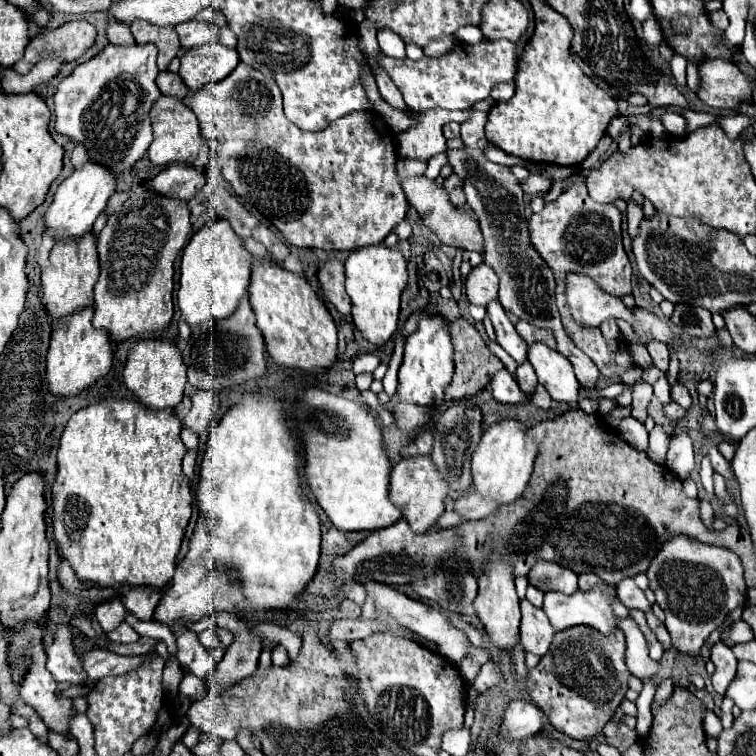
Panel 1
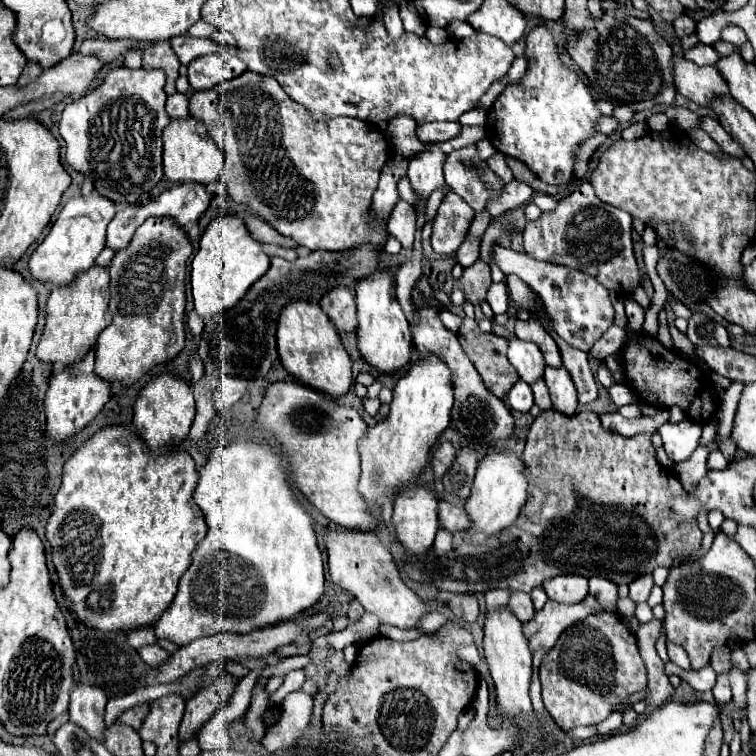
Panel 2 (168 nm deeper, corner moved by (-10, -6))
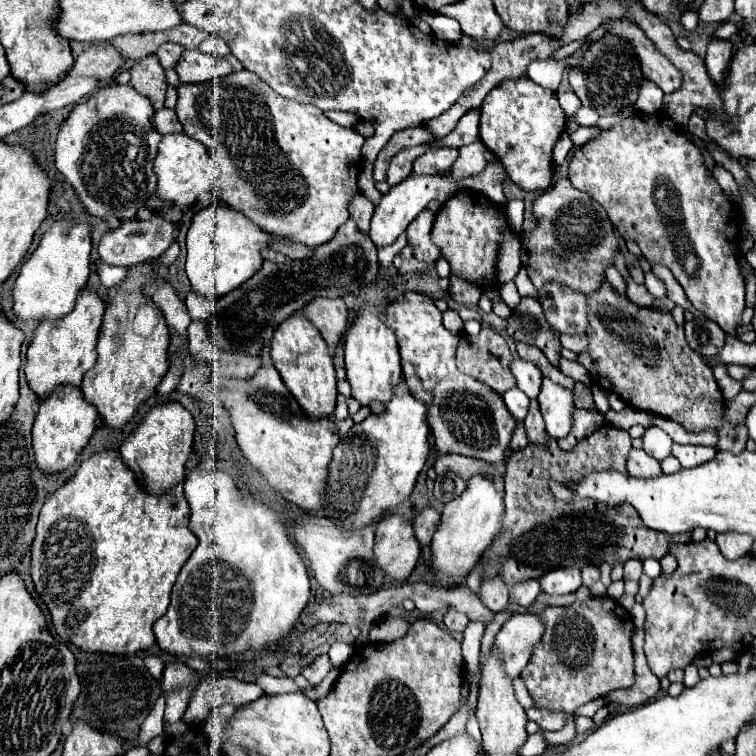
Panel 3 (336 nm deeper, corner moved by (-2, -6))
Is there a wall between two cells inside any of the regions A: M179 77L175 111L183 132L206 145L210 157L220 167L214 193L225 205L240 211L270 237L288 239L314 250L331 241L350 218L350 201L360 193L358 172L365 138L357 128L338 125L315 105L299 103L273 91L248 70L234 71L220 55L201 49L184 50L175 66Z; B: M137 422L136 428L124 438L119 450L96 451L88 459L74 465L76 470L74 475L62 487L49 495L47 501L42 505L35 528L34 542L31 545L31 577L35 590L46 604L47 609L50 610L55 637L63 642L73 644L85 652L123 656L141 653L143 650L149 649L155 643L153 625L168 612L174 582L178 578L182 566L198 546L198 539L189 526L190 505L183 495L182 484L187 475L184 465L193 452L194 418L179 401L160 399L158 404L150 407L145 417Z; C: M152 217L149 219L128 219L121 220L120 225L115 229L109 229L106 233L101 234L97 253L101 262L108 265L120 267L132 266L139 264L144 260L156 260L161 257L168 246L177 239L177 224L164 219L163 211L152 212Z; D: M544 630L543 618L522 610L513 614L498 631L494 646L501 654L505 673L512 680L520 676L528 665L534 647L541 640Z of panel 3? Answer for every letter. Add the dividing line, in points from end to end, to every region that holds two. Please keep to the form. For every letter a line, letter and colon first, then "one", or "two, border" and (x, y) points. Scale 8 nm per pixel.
A: two, border (233, 72), (203, 82), (180, 84)
B: two, border (119, 450), (119, 455), (127, 466), (151, 492), (163, 492), (174, 484), (181, 483)
C: one
D: one

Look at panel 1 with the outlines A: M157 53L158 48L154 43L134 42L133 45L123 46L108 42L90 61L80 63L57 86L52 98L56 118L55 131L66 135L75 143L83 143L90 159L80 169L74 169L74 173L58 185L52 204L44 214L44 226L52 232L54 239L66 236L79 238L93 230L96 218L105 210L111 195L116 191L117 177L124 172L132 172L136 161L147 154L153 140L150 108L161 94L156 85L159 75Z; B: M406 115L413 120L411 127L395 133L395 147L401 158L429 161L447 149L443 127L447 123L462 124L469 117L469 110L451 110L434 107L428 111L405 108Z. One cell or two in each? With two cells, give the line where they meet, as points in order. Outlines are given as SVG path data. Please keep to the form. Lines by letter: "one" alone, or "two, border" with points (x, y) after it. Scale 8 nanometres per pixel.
A: two, border (89, 159), (105, 165), (117, 176)
B: one

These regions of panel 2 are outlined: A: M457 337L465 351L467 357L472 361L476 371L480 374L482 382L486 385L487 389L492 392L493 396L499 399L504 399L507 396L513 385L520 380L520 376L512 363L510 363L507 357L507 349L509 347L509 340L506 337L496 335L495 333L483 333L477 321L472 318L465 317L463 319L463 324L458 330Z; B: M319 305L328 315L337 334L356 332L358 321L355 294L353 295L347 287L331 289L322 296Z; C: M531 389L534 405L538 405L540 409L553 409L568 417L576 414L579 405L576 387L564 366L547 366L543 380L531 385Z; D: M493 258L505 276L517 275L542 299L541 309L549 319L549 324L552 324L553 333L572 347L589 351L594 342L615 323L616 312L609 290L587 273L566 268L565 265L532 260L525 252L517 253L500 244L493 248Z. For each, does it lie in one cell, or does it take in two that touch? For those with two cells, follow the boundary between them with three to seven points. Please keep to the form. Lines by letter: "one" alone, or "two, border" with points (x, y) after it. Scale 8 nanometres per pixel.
A: one
B: one
C: two, border (543, 379), (548, 394), (553, 408)
D: one

